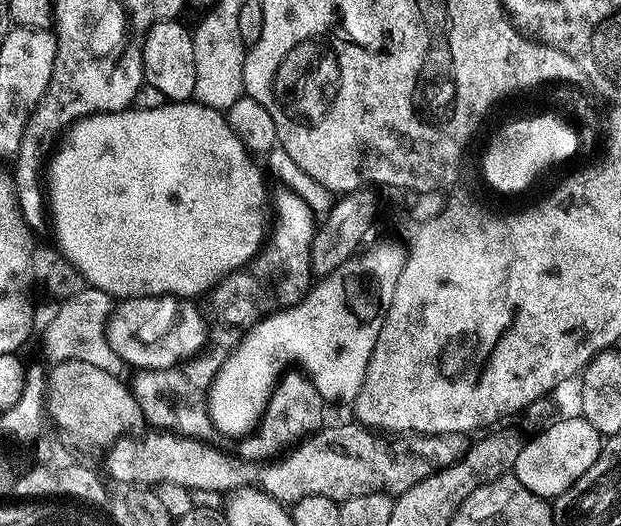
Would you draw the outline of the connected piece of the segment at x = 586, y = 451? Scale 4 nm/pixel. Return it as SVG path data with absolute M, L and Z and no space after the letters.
M582 415L567 417L564 421L555 421L548 429L543 429L532 441L519 445L519 454L515 460L513 476L519 480L521 487L529 487L533 495L544 499L561 496L593 463L603 450L604 438Z

